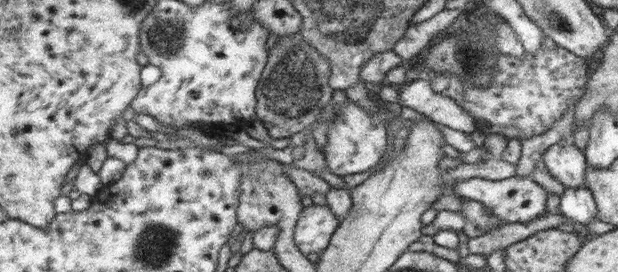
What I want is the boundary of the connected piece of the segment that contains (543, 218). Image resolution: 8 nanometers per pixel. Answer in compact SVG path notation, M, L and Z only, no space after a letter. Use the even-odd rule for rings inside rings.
M547 211L545 215L539 215L537 219L529 222L501 225L493 231L483 232L479 237L469 238L469 253L470 255L489 256L495 250L506 249L509 245L522 241L536 232L556 228L559 224L567 222L567 219L565 215L552 214Z

